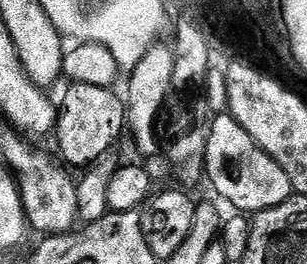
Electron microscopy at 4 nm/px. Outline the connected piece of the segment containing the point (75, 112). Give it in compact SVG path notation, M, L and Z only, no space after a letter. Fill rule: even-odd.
M71 83L66 87L63 105L61 101L57 109L53 138L59 144L59 153L68 166L90 167L104 160L110 154L107 152L114 147L115 140L125 133L125 101L120 94L118 97L114 93L114 88L105 85Z

